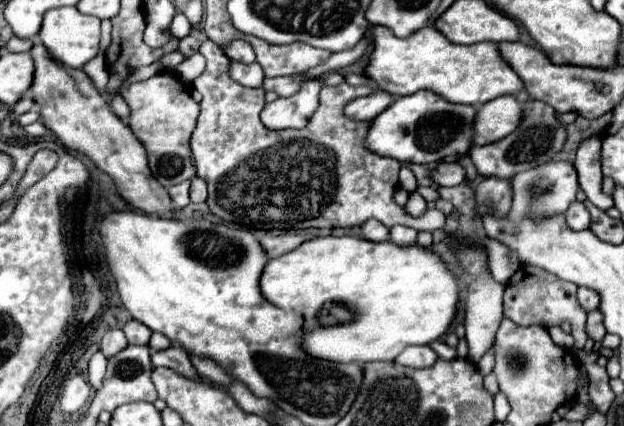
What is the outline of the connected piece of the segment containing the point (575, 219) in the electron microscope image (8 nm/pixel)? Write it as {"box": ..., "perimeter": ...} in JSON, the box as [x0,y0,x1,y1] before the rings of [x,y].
{"box":[565,201,589,231],"perimeter":[[[575,201],[567,213],[565,213],[565,221],[567,221],[567,227],[573,229],[573,231],[583,231],[583,229],[589,229],[589,211],[585,209],[583,203]]]}

